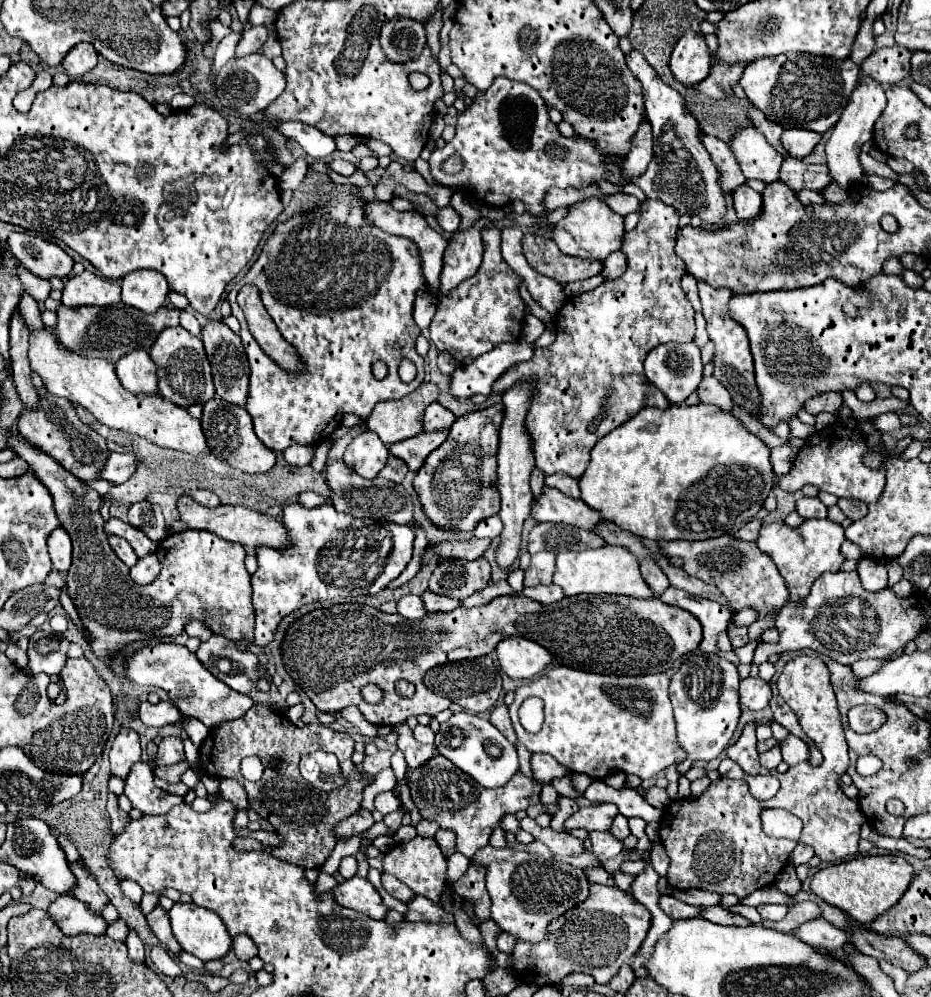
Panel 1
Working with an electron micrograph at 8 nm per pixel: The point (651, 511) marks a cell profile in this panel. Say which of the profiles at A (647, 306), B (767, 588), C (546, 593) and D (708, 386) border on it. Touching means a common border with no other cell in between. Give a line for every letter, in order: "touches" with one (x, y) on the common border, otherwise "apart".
A: touches (615, 428)
B: touches (695, 539)
C: apart
D: touches (716, 406)

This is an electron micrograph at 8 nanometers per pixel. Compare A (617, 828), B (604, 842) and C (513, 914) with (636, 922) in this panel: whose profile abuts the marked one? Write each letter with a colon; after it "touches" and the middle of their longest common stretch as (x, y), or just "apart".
A: apart
B: apart
C: touches (553, 919)

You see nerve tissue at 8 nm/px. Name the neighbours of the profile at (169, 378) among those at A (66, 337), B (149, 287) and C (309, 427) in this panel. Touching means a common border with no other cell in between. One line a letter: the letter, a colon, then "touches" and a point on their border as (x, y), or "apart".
A: touches (159, 334)
B: apart
C: apart

